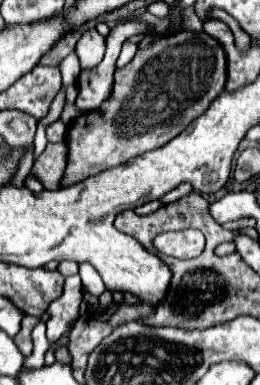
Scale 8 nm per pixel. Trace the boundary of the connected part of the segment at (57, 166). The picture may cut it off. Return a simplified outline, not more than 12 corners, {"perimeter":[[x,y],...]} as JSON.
{"perimeter":[[63,142],[47,144],[29,174],[47,190],[59,188],[65,170]]}

